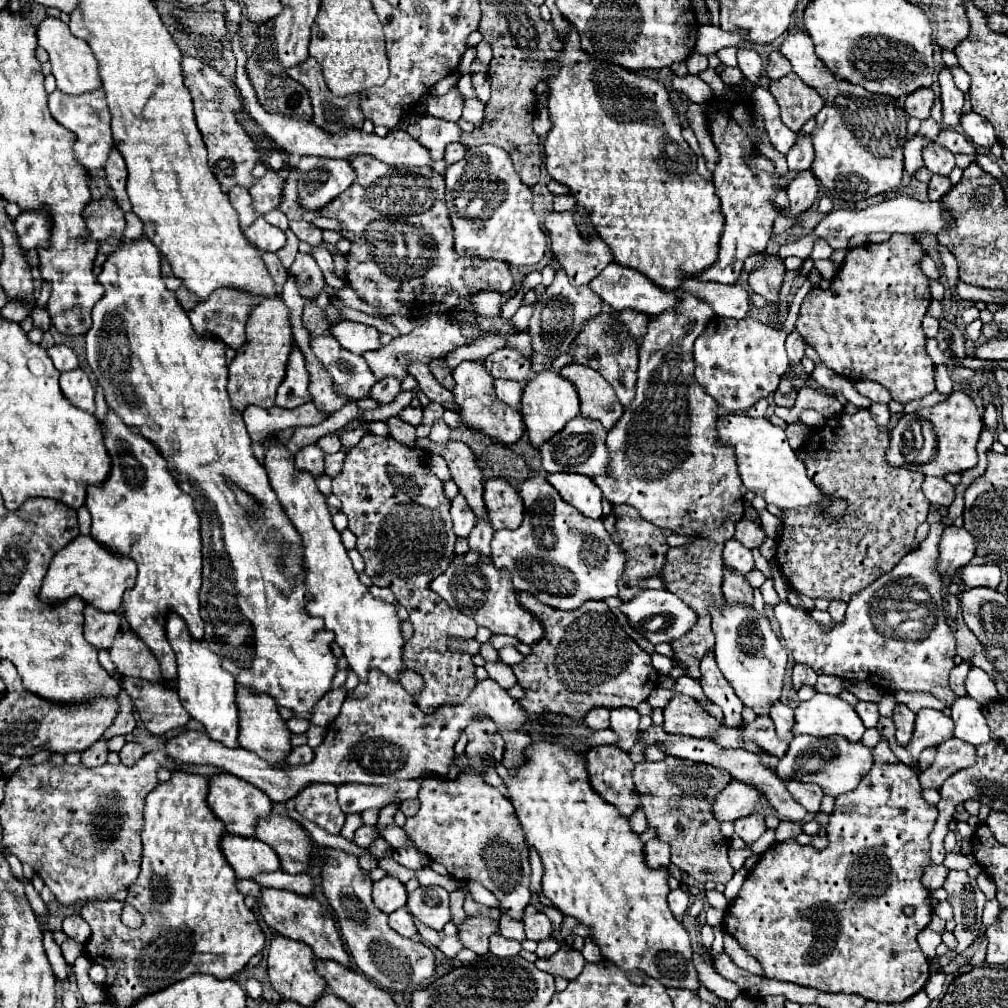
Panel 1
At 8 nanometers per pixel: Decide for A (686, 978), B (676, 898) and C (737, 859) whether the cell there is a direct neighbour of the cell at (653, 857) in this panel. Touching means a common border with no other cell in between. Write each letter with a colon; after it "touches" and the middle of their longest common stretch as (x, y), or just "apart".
A: touches (646, 862)
B: apart
C: apart

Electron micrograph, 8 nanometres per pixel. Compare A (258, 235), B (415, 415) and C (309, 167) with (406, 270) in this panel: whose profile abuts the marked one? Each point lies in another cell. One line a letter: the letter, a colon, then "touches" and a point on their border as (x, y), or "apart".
A: apart
B: apart
C: touches (346, 188)

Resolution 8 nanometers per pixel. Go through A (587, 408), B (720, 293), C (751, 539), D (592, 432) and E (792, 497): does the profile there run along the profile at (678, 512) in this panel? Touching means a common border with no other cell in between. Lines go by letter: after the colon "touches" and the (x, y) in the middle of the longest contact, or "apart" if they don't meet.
A: touches (618, 419)
B: touches (700, 300)
C: touches (735, 527)
D: touches (607, 456)
E: touches (731, 448)

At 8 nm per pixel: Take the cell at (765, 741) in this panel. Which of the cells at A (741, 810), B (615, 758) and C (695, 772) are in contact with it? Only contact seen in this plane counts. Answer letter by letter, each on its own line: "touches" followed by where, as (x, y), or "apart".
A: apart
B: apart
C: apart

